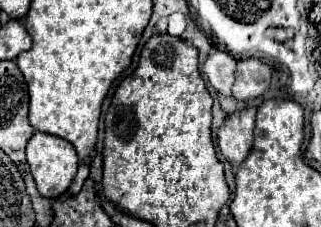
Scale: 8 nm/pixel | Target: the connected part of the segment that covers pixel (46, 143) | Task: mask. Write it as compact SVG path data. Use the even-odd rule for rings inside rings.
M37 131L25 153L37 191L43 197L57 197L67 191L79 167L79 157L69 141Z

